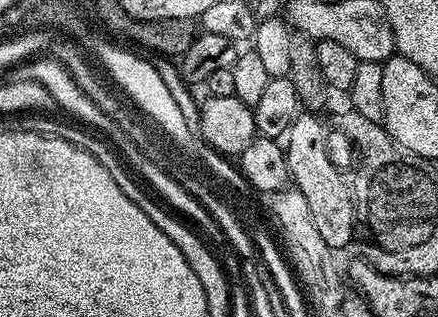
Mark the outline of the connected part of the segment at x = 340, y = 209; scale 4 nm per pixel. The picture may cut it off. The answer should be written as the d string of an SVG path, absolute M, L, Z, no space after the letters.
M318 116L298 117L294 125L290 127L290 133L284 142L284 149L286 167L292 175L293 189L304 194L305 203L310 206L312 221L319 229L324 244L332 248L348 245L350 226L352 230L352 206L350 210L352 190L347 183L347 187L342 183L342 174L334 167L334 162L330 159L329 152L326 151L325 124L318 119Z

